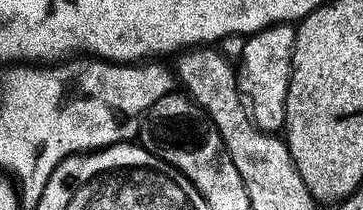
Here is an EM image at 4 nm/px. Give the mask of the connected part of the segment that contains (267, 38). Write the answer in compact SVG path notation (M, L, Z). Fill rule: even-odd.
M292 24L277 25L256 33L245 41L239 63L239 84L242 96L248 99L250 112L257 128L270 135L282 132L286 123L286 103L293 77L294 43L296 28Z

